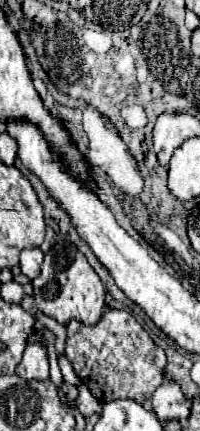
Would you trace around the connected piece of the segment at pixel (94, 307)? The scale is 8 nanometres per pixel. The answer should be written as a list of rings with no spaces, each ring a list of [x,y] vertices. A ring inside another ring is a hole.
[[[58,241],[44,255],[42,273],[32,281],[32,287],[34,287],[36,307],[44,315],[56,319],[62,325],[66,325],[70,319],[82,321],[84,325],[96,325],[102,317],[106,287],[96,275],[96,271],[90,267],[88,259],[70,241]]]

